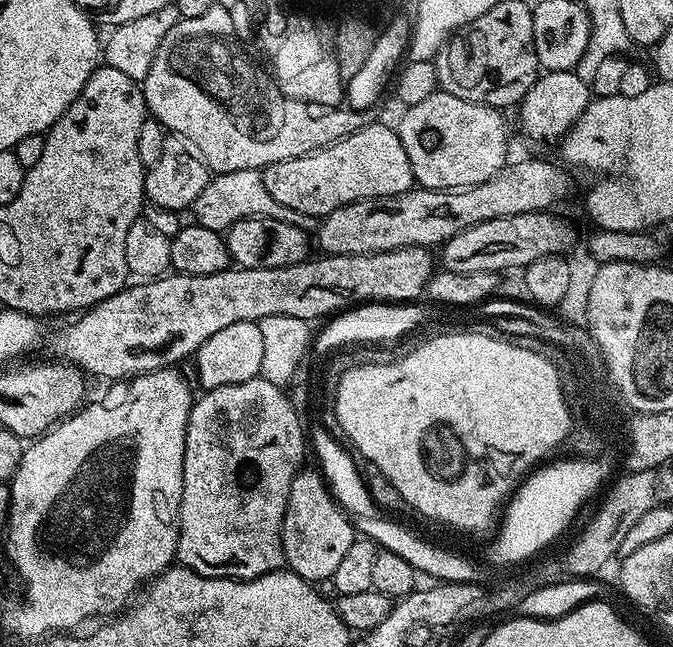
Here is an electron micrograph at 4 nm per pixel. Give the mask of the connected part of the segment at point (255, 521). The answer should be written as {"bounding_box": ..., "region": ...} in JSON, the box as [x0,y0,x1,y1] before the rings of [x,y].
{"bounding_box":[176,378,306,580],"region":[[[257,378],[238,382],[234,386],[218,386],[207,389],[195,397],[190,418],[186,426],[186,450],[184,451],[184,469],[182,470],[182,502],[180,503],[180,540],[176,544],[179,563],[203,576],[217,576],[227,580],[253,580],[285,567],[282,550],[282,522],[286,514],[286,502],[290,498],[290,486],[297,472],[301,471],[306,456],[306,428],[300,425],[301,413],[288,400],[287,391],[279,384]]]}

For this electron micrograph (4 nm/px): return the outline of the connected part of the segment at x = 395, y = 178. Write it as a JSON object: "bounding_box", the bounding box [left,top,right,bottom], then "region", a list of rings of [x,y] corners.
{"bounding_box":[263,122,414,218],"region":[[[384,122],[366,126],[338,142],[307,152],[298,158],[274,162],[263,169],[263,173],[266,190],[270,190],[270,198],[274,198],[274,202],[286,206],[289,213],[296,215],[297,212],[300,216],[316,216],[315,218],[329,216],[336,208],[346,206],[350,202],[372,200],[376,196],[397,196],[408,192],[414,186],[410,158],[406,158],[400,133],[395,127],[387,128]]]}

